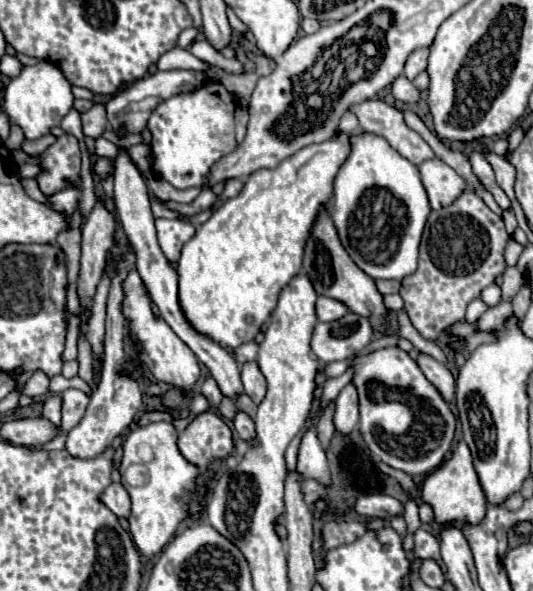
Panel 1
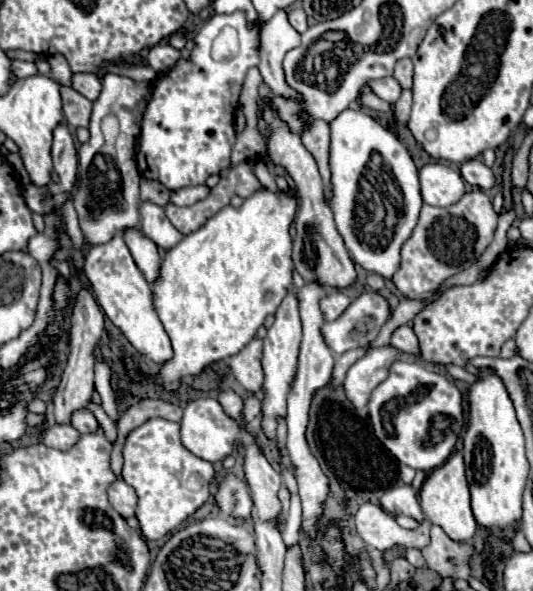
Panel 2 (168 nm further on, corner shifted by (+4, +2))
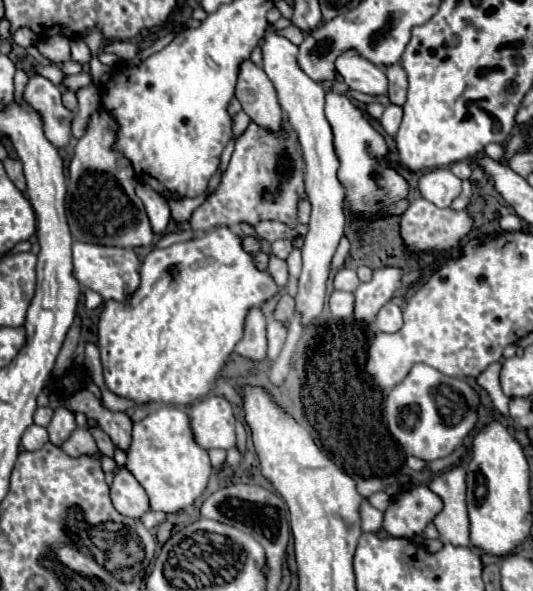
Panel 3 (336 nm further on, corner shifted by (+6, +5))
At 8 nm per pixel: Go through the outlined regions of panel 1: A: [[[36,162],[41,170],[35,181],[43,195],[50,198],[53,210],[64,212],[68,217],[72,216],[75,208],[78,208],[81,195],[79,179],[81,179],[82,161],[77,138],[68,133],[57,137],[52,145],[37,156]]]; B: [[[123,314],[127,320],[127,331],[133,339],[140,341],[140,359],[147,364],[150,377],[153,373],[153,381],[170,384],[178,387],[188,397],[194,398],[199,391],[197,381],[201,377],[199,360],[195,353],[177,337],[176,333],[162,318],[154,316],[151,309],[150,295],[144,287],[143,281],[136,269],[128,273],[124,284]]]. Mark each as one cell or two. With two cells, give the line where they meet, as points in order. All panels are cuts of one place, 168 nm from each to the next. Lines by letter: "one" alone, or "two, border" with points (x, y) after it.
A: two, border (79, 188), (68, 187), (55, 192), (50, 198)
B: one

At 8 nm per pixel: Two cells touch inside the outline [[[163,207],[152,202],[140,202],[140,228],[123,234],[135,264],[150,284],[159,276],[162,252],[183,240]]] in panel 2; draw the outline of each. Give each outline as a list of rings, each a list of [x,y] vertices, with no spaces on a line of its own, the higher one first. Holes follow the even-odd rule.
[[[140,202],[140,231],[151,239],[161,252],[175,247],[184,236],[169,221],[164,208],[152,202]]]
[[[140,228],[125,232],[123,237],[144,278],[150,284],[154,283],[159,276],[162,252],[140,231]]]

